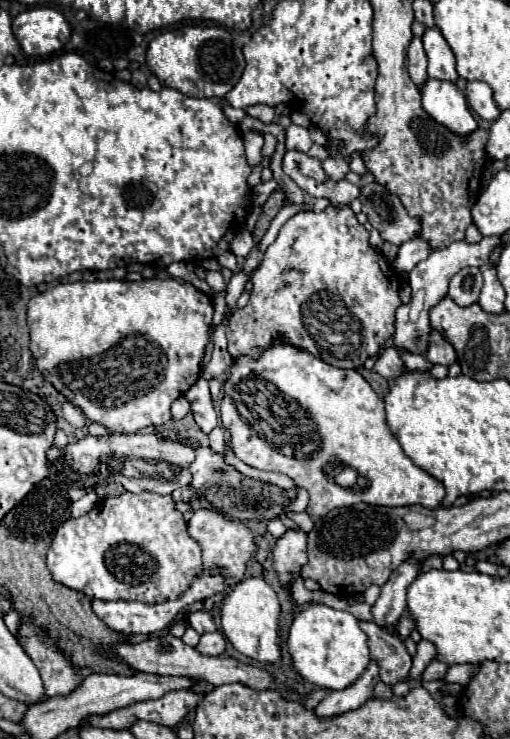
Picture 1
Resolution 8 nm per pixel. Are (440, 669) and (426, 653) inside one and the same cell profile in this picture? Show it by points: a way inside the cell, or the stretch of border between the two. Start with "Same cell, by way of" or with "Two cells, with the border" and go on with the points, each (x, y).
Two cells, with the border (420, 680), (426, 666), (435, 659)

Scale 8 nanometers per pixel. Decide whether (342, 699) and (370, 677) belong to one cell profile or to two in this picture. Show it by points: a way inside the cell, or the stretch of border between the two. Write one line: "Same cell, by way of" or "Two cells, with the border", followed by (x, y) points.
Same cell, by way of (359, 692)

